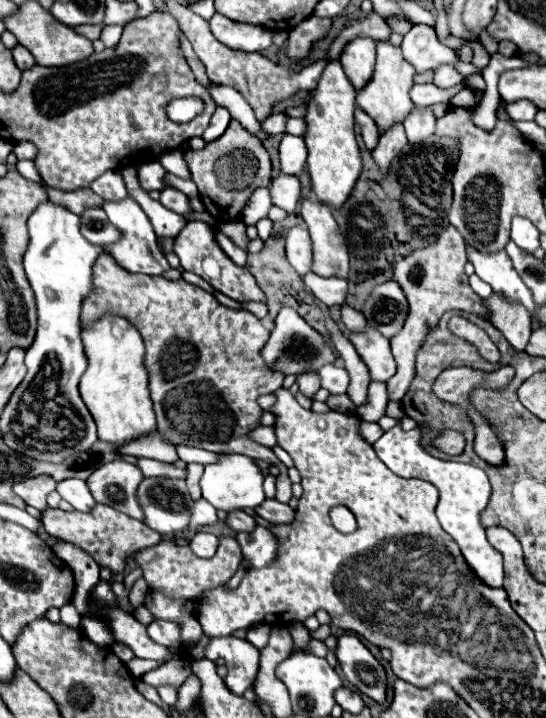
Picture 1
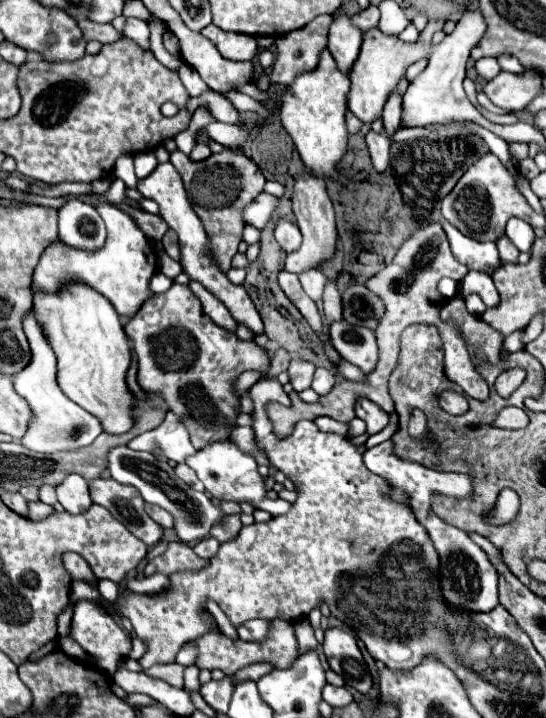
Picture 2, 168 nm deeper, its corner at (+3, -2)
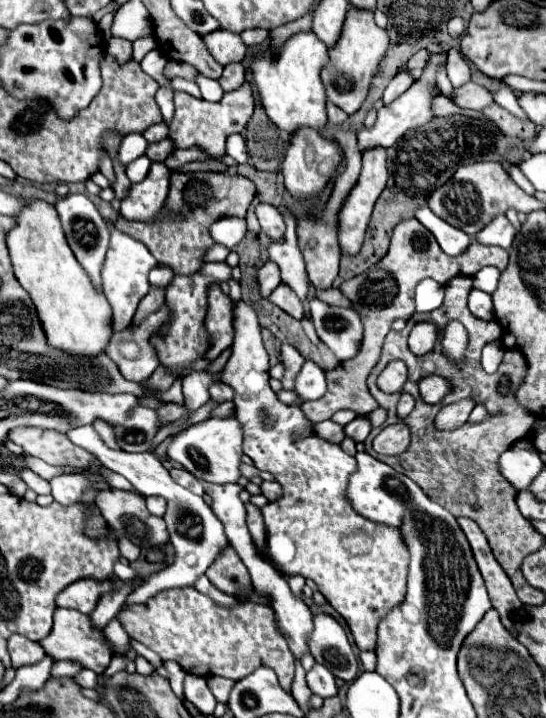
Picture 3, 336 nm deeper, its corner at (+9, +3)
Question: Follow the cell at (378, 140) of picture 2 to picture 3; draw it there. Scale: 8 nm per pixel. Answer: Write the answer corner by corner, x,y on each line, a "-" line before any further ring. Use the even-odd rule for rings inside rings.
385,149
379,151
367,151
363,155
363,169
361,175
355,183
355,187
349,191
345,203
339,209
339,249
341,255
359,255
361,245
363,245
363,237
365,237
365,229
369,225
371,219
371,211
373,205
377,201
377,197
381,195
381,191
385,189
385,181
387,181
387,167
385,167

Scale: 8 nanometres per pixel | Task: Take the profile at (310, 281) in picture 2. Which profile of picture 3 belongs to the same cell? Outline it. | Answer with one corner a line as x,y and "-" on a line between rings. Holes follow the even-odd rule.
291,211
283,213
287,231
285,231
285,239
283,241
273,241
267,249
269,261
273,261
279,271
281,271
281,281
285,285
289,285
299,299
307,297
307,289
309,289
309,279
307,279
307,271
305,271
305,263
303,263
303,255
295,243
295,227
297,227
297,219

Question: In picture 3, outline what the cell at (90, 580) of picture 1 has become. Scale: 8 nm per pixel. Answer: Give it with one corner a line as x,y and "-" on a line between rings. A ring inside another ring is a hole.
55,609
53,629
45,639
39,641
39,645
45,649
45,655
51,657
55,663
57,661
77,661
81,667
93,669
95,673
103,673
111,661
111,651
103,639
103,633
91,627
89,615
83,615
71,609

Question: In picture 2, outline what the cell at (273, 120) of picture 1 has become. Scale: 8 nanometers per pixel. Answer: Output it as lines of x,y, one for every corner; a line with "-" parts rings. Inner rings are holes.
213,120
211,124
207,124
203,128
211,140
223,144
223,146
243,146
249,138
249,130
247,126
239,126
239,124
223,124

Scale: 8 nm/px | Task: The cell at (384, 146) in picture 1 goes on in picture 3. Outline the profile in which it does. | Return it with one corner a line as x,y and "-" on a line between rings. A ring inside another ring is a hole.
409,69
397,73
397,75
391,79
391,83
387,85
385,93
383,93
383,103
385,103
385,105
391,103
391,101
397,99
399,95
403,95
413,83
415,83
415,77
409,73

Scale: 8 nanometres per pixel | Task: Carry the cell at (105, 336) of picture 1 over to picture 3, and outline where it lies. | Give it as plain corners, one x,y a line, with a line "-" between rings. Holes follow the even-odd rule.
31,199
31,203
27,203
15,217
15,227
5,239
15,267
15,277
23,289
29,291
51,347
85,357
103,353
107,339
111,339
113,333
109,325
111,307
107,299
91,287
87,273
79,267
79,261
67,245
55,207
43,199

